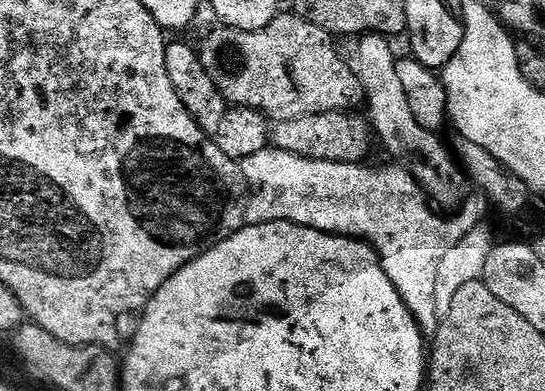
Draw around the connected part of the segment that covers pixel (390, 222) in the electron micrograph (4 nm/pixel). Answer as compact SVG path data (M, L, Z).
M267 148L240 162L246 185L246 221L250 224L291 222L320 232L342 234L345 238L360 238L378 253L384 272L412 312L423 335L433 335L440 316L436 312L436 268L438 267L438 214L426 193L410 173L398 166L382 166L373 170L361 162L329 162L296 156L292 152Z

